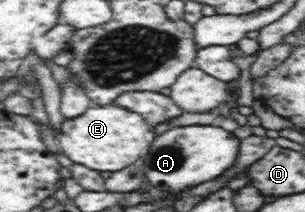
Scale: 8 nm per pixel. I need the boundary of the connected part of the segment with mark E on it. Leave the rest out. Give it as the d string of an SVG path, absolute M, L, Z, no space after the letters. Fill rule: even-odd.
M115 103L89 107L81 116L65 119L61 127L62 131L56 138L63 155L97 172L120 171L136 163L148 151L151 138L140 115Z

